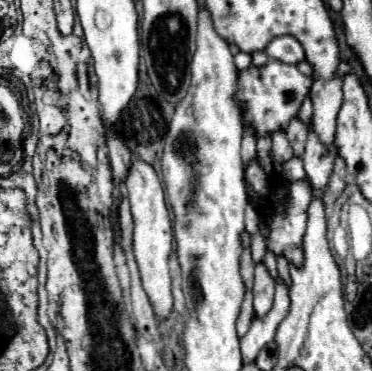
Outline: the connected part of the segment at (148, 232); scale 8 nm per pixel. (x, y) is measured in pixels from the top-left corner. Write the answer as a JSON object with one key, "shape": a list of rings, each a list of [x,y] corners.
{"shape":[[[136,159],[132,161],[130,173],[124,181],[128,201],[132,205],[132,217],[134,217],[134,235],[132,235],[132,249],[134,257],[140,269],[142,277],[142,287],[150,299],[150,305],[154,309],[154,315],[158,321],[168,319],[172,313],[172,279],[170,279],[170,269],[168,269],[168,259],[172,253],[172,223],[170,223],[170,213],[166,209],[164,201],[164,191],[162,185],[156,177],[156,171],[148,167],[148,163]]]}

